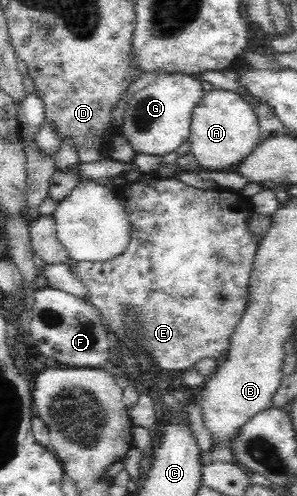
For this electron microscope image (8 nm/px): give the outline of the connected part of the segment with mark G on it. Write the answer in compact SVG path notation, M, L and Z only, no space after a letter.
M184 73L166 74L156 83L132 94L123 114L122 136L137 154L161 156L189 141L194 109L205 90L202 81Z

